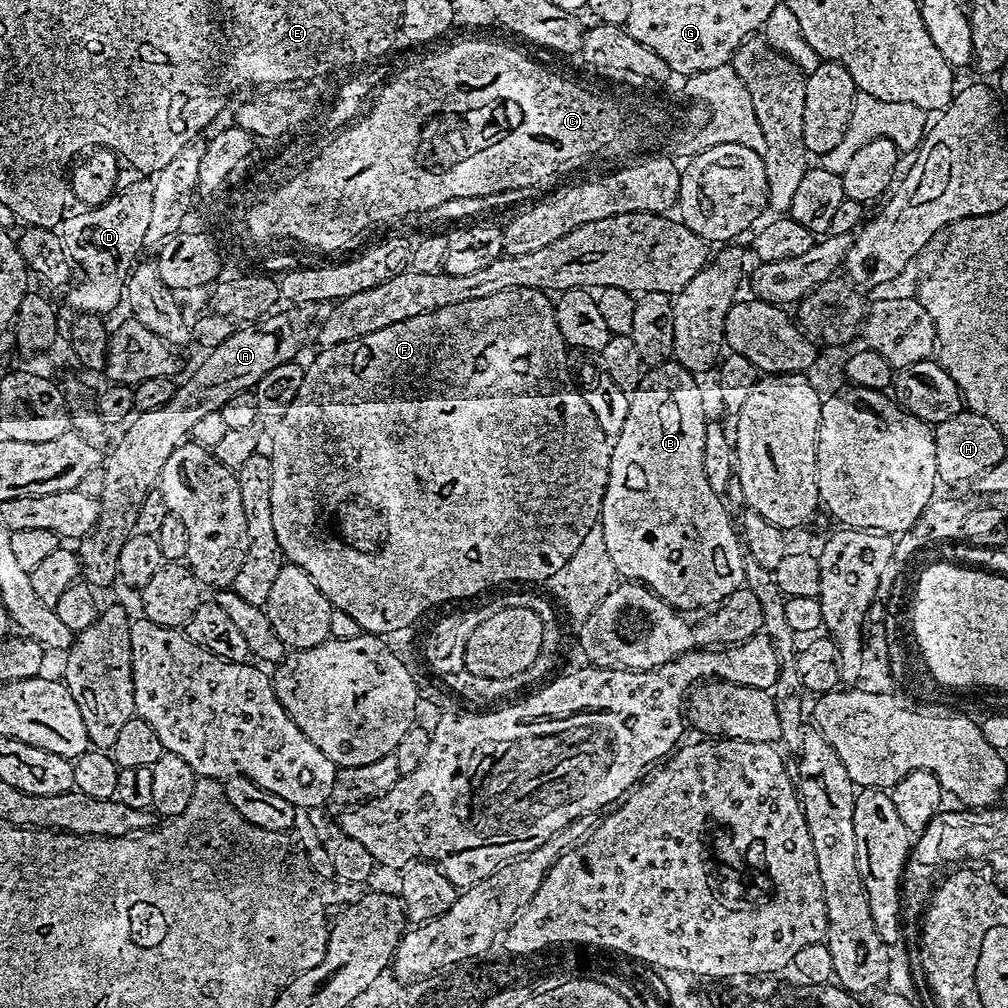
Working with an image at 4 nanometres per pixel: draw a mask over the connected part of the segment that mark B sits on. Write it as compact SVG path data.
M675 362L658 364L645 371L639 386L628 397L630 410L622 434L615 436L612 444L610 474L598 521L617 573L651 588L677 610L711 609L745 587L746 548L741 533L737 525L736 528L732 525L721 493L710 490L706 470L702 470L702 446L708 420L704 416L704 396L696 380L699 379L693 373Z

